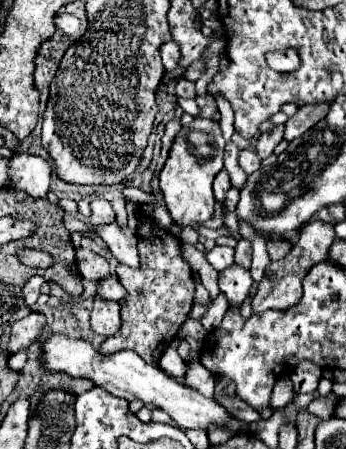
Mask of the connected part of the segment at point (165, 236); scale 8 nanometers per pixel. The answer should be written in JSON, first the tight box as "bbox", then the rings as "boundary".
{"bbox":[98,217,194,365],"boundary":[[[142,217],[138,231],[138,251],[142,267],[130,269],[118,265],[116,273],[120,283],[128,291],[126,303],[122,303],[122,327],[116,335],[108,337],[98,351],[102,355],[114,355],[116,351],[136,351],[146,363],[158,365],[162,351],[174,341],[182,323],[188,319],[194,303],[194,279],[188,263],[182,261],[180,241],[166,229],[160,229],[154,219]]]}

